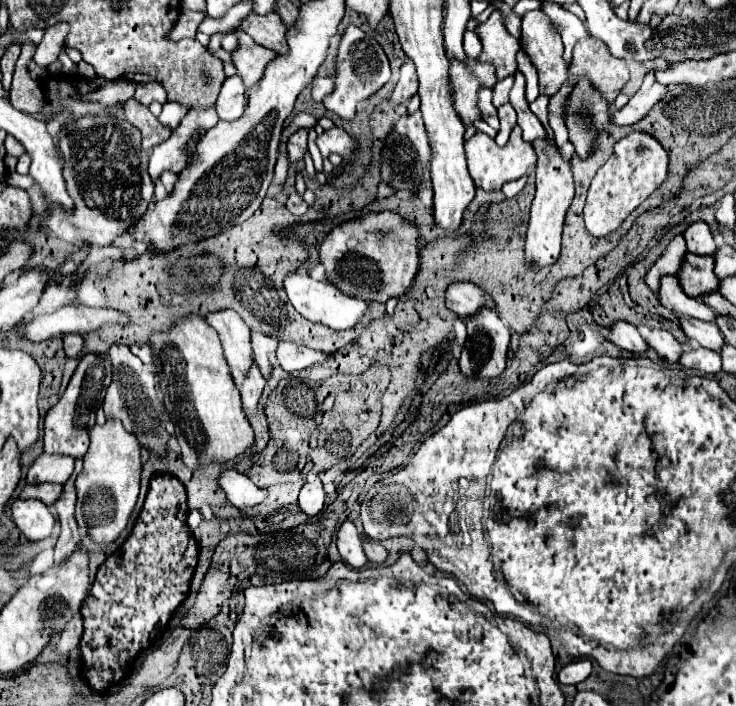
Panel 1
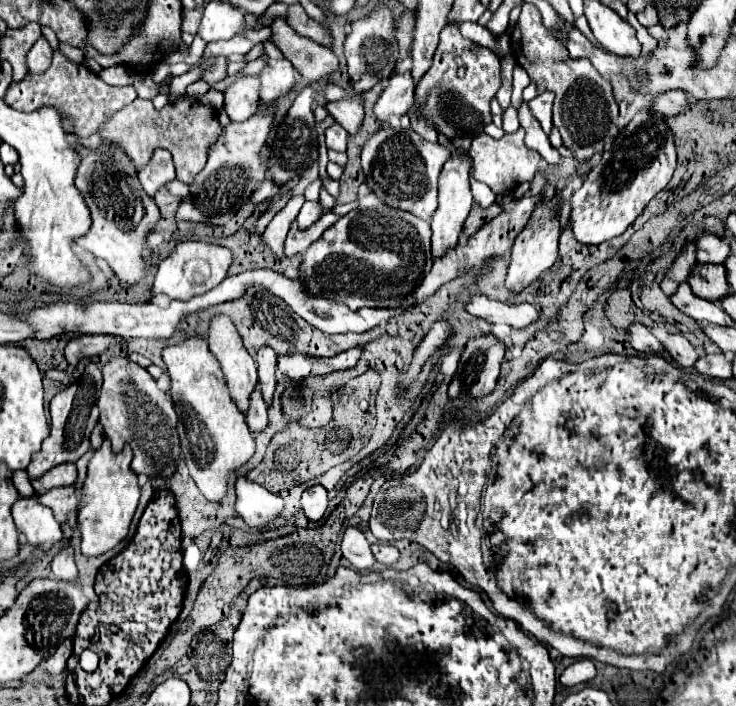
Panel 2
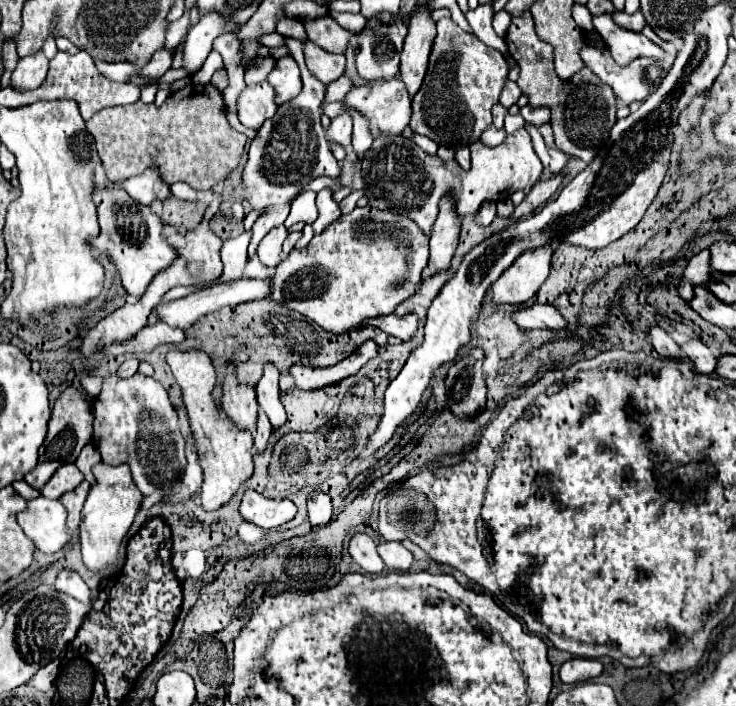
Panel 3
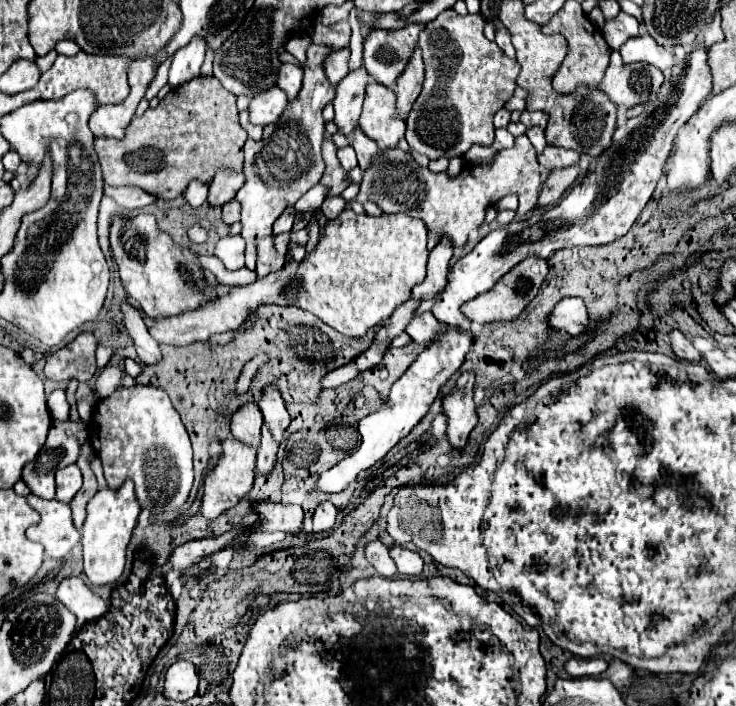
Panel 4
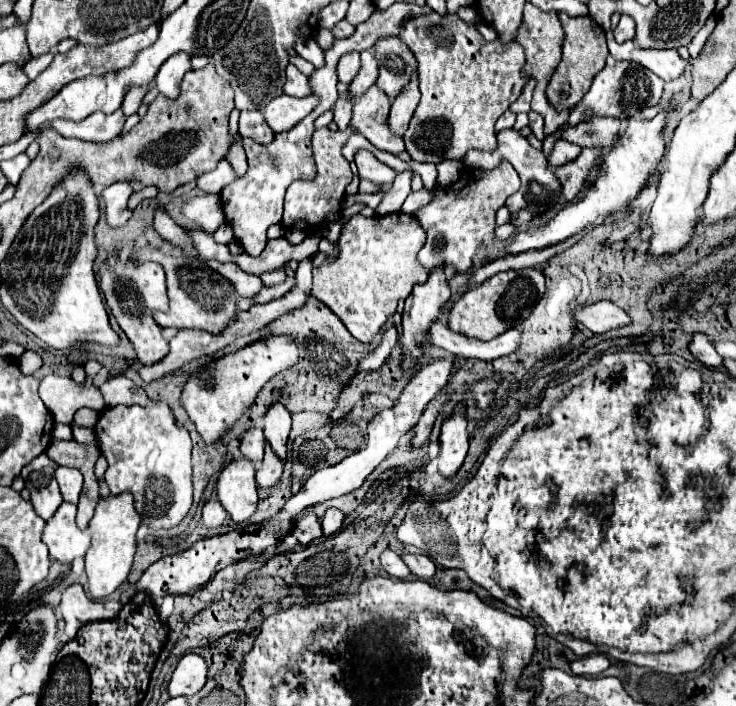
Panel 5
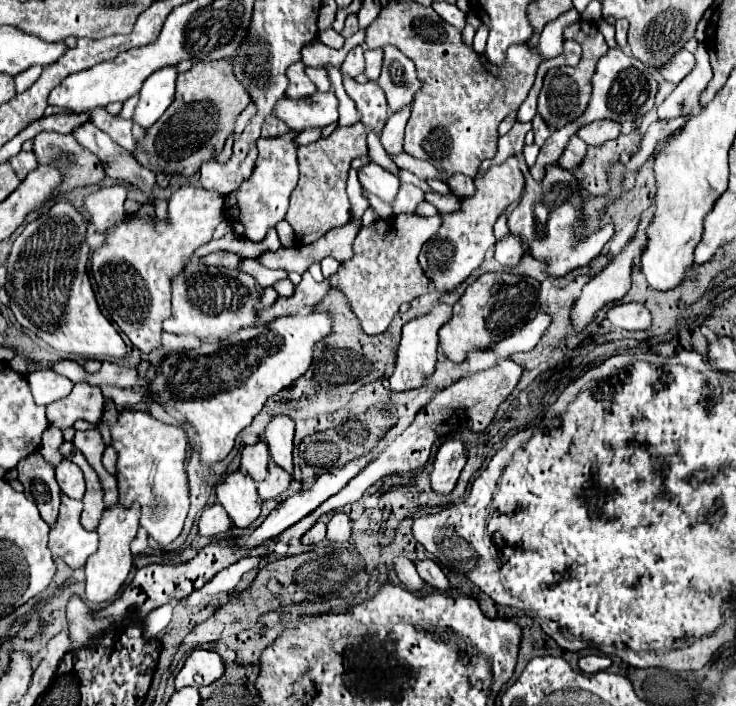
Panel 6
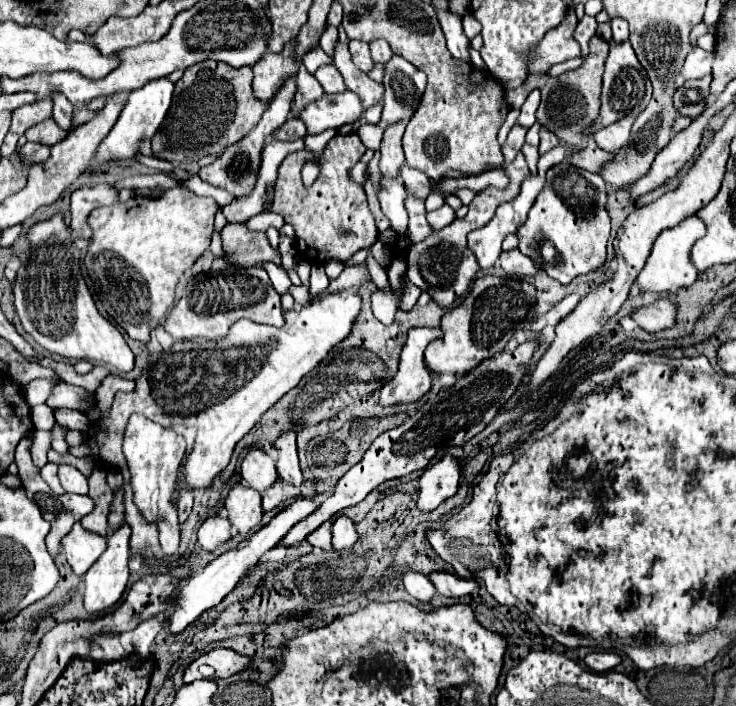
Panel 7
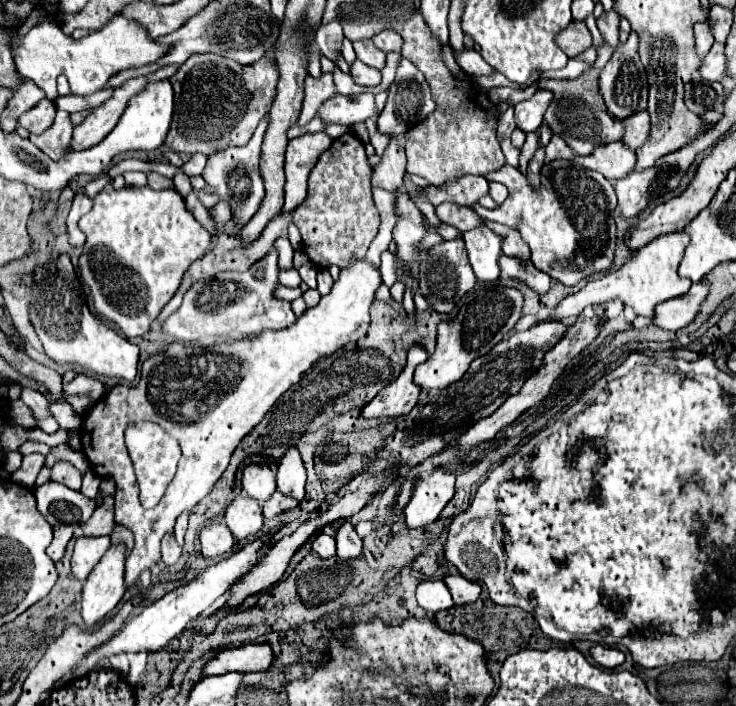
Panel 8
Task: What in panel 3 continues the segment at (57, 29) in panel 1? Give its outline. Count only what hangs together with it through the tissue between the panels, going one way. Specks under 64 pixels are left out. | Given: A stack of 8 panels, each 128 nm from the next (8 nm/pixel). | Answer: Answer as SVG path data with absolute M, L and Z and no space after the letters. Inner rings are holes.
M38 50L34 56L26 56L18 60L18 66L12 74L12 84L18 90L34 90L38 88L48 72L48 58L42 50Z

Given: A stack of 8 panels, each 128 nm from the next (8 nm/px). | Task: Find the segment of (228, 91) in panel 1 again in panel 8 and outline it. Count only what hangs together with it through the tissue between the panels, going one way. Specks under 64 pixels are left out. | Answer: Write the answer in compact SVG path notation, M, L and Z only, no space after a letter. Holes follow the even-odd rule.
M362 92L356 96L336 94L330 100L326 100L322 108L318 108L318 118L322 120L324 126L330 126L330 124L354 126L356 122L364 122L370 116L378 116L374 108L372 92Z

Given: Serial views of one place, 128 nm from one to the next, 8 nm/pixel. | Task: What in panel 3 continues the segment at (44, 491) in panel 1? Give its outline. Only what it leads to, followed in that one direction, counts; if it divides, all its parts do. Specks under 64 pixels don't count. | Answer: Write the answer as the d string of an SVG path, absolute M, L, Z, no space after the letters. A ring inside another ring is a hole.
M84 480L78 488L74 488L72 492L66 492L64 496L60 496L60 502L64 504L64 508L68 512L68 518L66 518L68 528L78 530L80 514L82 514L82 506L84 506L84 500L88 496L88 490L90 490L90 484Z

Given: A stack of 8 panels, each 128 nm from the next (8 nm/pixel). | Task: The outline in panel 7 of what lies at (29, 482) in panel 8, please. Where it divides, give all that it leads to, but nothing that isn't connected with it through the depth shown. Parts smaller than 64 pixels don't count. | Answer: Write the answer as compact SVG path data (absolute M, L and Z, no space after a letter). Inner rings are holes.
M36 432L32 436L32 446L30 446L30 452L32 452L32 460L38 468L42 468L48 460L46 460L46 454L48 454L48 448L50 448L50 434L48 432Z

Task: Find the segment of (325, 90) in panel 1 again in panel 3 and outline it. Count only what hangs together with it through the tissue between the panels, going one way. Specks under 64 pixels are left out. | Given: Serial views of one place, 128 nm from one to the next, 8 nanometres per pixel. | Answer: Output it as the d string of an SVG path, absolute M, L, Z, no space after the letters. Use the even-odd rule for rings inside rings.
M400 78L352 88L344 102L366 118L374 118L380 132L400 134L410 122L410 96Z

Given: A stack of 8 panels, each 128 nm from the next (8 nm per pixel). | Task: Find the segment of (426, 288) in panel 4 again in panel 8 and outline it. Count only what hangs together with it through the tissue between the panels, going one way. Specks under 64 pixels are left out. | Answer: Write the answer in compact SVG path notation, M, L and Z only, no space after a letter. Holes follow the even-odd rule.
M412 344L408 350L408 360L400 376L382 388L372 402L362 408L364 418L386 418L386 416L404 416L408 414L420 396L418 384L414 384L414 370L428 358L426 350L420 344Z

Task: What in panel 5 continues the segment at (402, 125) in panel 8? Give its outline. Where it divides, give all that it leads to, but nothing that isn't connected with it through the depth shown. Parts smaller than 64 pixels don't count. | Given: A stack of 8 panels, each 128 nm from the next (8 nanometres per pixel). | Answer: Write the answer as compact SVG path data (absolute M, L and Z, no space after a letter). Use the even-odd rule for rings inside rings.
M388 36L386 40L378 40L372 48L378 60L378 88L394 99L406 84L416 68L416 58L410 48L398 38Z

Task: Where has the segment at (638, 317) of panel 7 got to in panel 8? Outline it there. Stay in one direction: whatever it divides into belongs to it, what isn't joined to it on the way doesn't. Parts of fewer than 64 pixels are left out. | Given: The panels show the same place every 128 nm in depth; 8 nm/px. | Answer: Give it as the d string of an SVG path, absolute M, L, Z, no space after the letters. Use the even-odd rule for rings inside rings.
M704 280L698 284L692 284L692 288L686 294L658 304L658 308L654 310L652 324L662 330L672 330L672 332L684 328L696 318L698 308L702 300L706 298L706 294L708 294L708 284Z

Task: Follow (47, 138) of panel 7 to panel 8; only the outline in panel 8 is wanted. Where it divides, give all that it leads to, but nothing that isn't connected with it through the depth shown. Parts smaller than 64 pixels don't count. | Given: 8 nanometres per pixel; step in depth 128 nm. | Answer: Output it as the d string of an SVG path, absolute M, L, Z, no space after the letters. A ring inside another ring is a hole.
M44 98L30 112L24 112L20 116L20 126L26 128L30 134L42 134L52 126L54 116L56 116L54 104L48 98Z

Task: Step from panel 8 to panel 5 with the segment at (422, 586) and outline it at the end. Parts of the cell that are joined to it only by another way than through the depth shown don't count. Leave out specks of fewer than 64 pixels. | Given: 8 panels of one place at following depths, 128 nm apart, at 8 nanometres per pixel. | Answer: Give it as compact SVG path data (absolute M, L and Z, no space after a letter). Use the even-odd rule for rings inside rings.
M388 548L380 554L380 566L382 566L384 572L388 572L394 578L402 578L402 580L408 580L410 578L408 566L402 562L402 558L396 552L392 552Z

